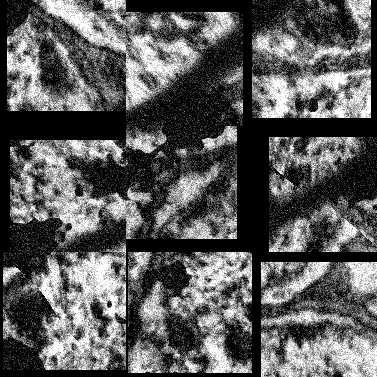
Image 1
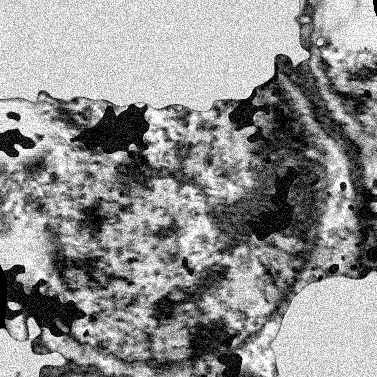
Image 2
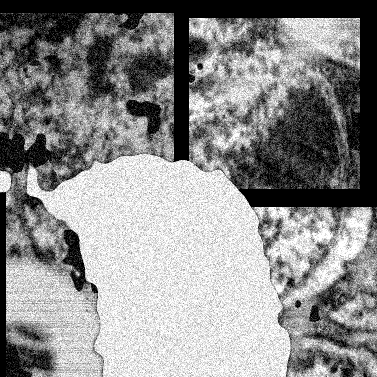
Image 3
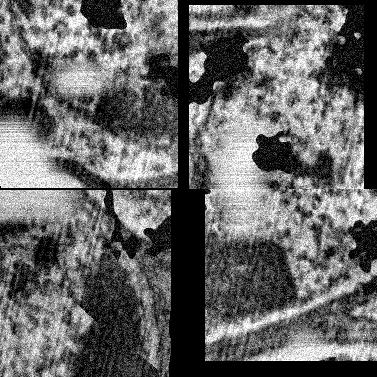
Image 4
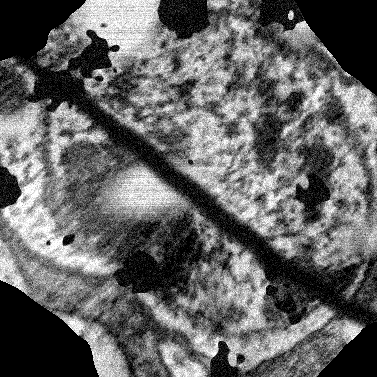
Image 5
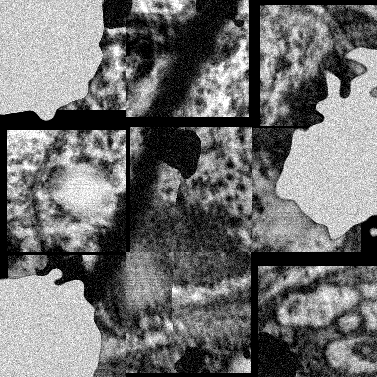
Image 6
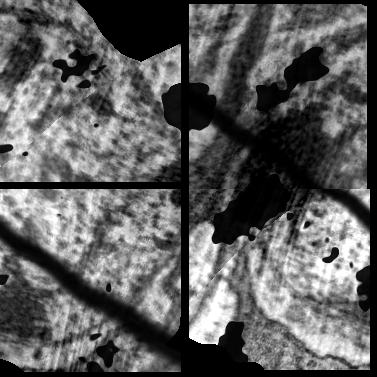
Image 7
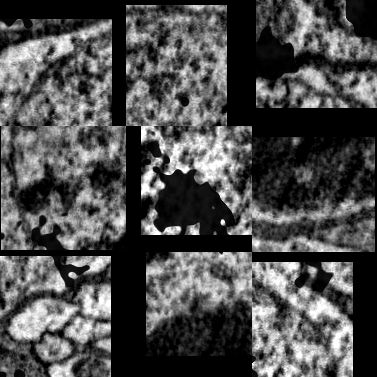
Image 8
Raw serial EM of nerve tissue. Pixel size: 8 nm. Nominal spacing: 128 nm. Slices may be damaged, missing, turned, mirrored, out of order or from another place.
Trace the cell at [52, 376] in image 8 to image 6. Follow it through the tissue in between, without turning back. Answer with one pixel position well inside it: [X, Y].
[352, 354]

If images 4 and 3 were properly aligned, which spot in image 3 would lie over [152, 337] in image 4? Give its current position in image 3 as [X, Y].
[351, 162]

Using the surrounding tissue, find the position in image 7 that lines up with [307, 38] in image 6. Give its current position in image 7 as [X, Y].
[83, 313]

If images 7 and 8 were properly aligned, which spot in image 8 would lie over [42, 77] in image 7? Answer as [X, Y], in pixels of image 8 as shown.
[60, 157]

